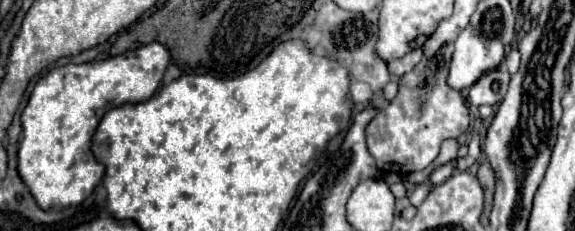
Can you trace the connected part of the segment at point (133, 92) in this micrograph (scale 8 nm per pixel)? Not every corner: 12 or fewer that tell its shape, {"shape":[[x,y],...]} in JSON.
{"shape":[[160,43],[42,77],[20,115],[18,175],[36,205],[100,183],[92,135],[150,99]]}

